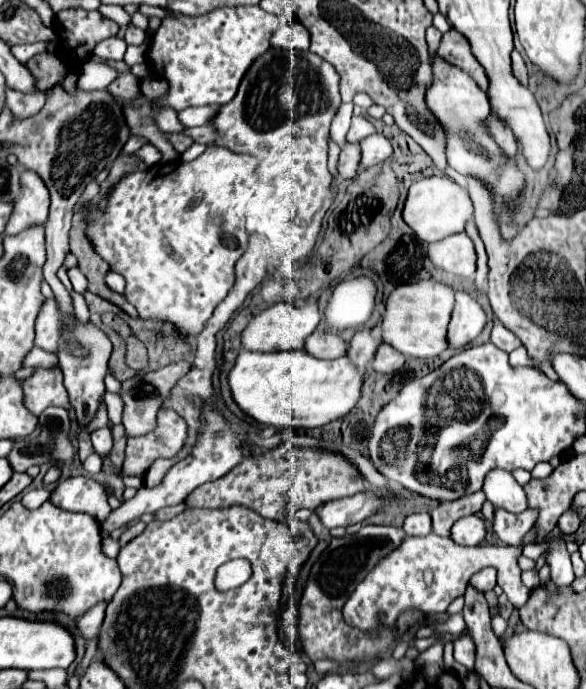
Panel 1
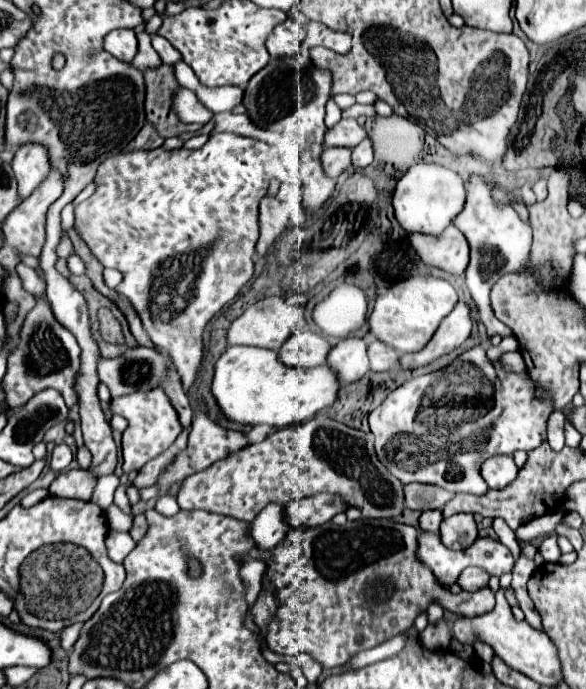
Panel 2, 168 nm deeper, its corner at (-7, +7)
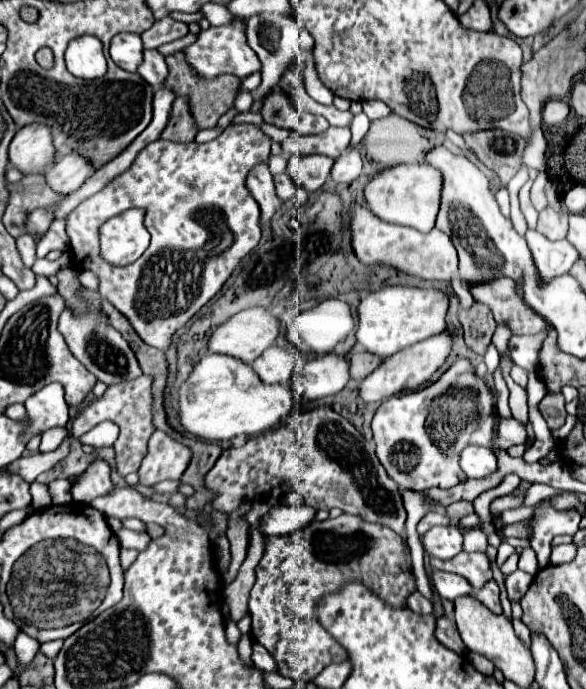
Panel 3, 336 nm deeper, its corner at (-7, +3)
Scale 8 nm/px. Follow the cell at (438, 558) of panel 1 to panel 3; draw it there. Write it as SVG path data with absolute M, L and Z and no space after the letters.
M462 553L448 561L432 557L430 565L432 565L432 569L458 573L458 575L466 577L470 581L470 585L476 589L492 579L492 565L490 565L488 553Z

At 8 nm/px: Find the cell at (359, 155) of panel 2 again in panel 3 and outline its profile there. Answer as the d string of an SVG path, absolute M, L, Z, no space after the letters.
M348 149L340 155L332 167L332 181L352 183L362 175L362 155L358 149Z

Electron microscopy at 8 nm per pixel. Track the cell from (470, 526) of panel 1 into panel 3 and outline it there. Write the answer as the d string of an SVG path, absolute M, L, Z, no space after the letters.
M448 525L448 527L432 527L424 537L422 537L424 549L428 551L430 557L438 559L450 559L462 553L462 543L464 543L464 533L460 531L458 525Z

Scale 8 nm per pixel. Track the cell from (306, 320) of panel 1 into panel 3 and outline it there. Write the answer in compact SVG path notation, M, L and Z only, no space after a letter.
M252 307L252 309L244 309L244 311L236 313L226 323L222 323L212 333L212 337L208 341L208 349L212 353L224 353L224 355L242 359L246 363L252 363L252 359L260 357L268 347L274 345L278 333L280 333L280 319L270 315L268 309L264 309L264 307Z

